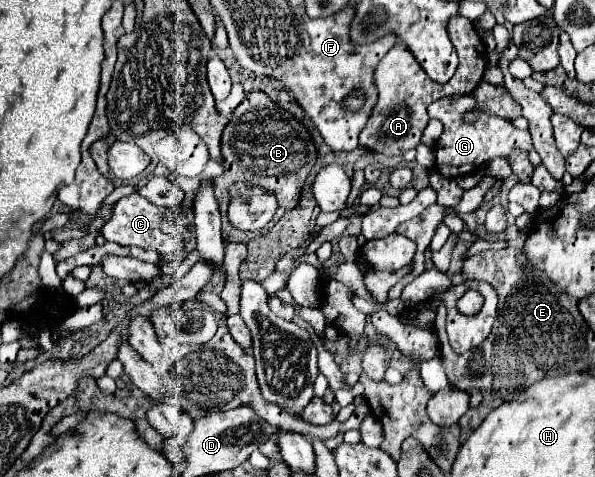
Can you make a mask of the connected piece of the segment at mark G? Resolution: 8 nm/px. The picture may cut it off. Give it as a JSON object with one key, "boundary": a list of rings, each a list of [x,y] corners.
{"boundary":[[[471,94],[445,97],[429,105],[429,117],[435,117],[443,123],[443,135],[439,137],[439,155],[435,165],[441,177],[453,179],[453,177],[467,175],[495,157],[507,157],[513,147],[523,147],[527,151],[531,149],[529,131],[515,129],[505,119],[499,119],[493,115],[481,115],[475,123],[465,123],[461,115],[463,111],[469,111],[473,105],[475,105],[475,98]]]}

